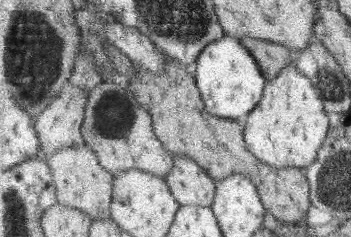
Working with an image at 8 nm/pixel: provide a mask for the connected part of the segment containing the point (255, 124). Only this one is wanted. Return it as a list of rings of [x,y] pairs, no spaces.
[[[295,62],[266,83],[262,100],[244,120],[246,147],[274,168],[304,169],[317,159],[329,133],[329,113],[313,80]]]

